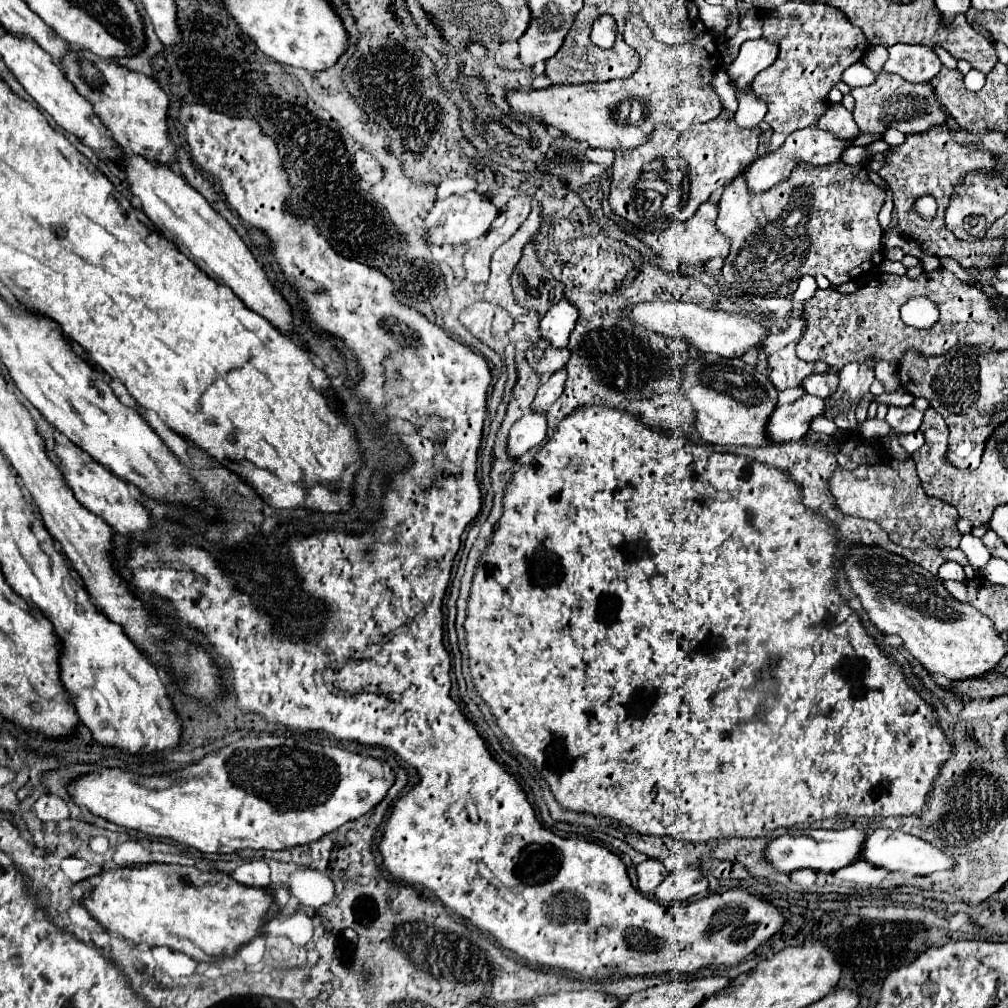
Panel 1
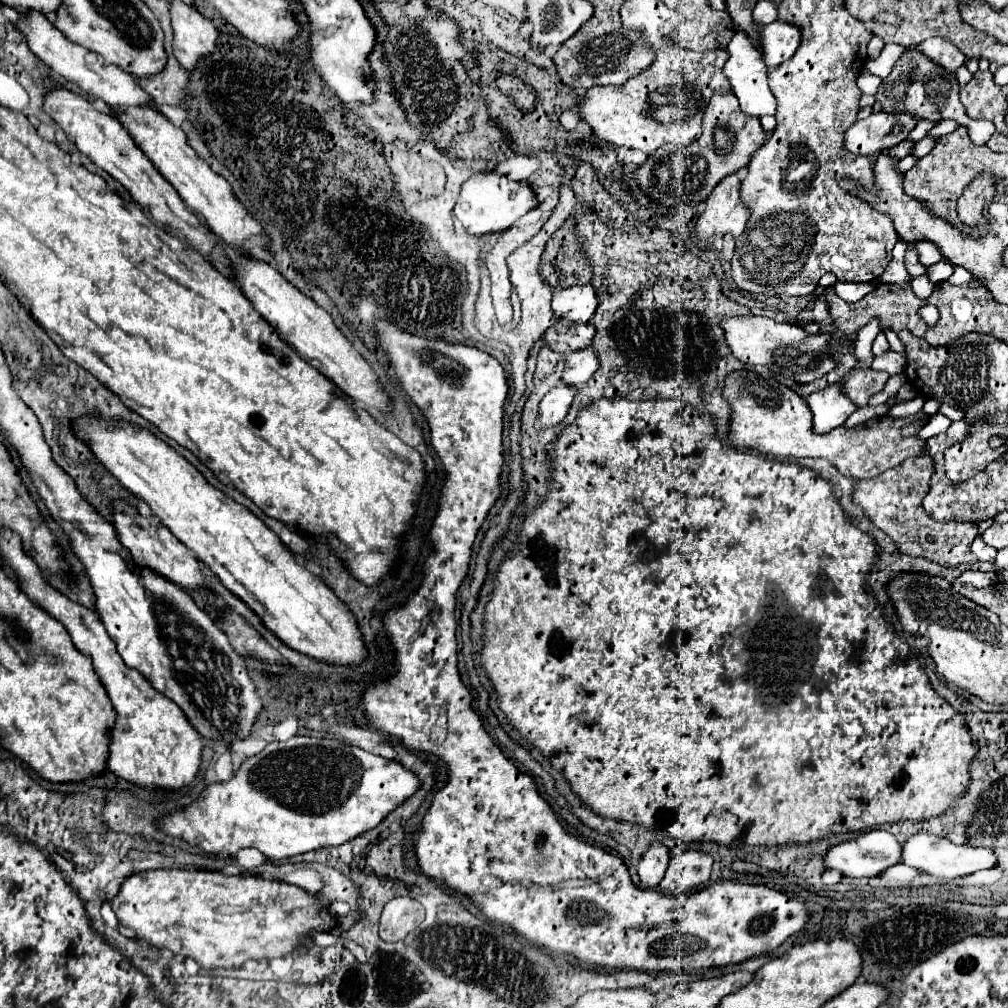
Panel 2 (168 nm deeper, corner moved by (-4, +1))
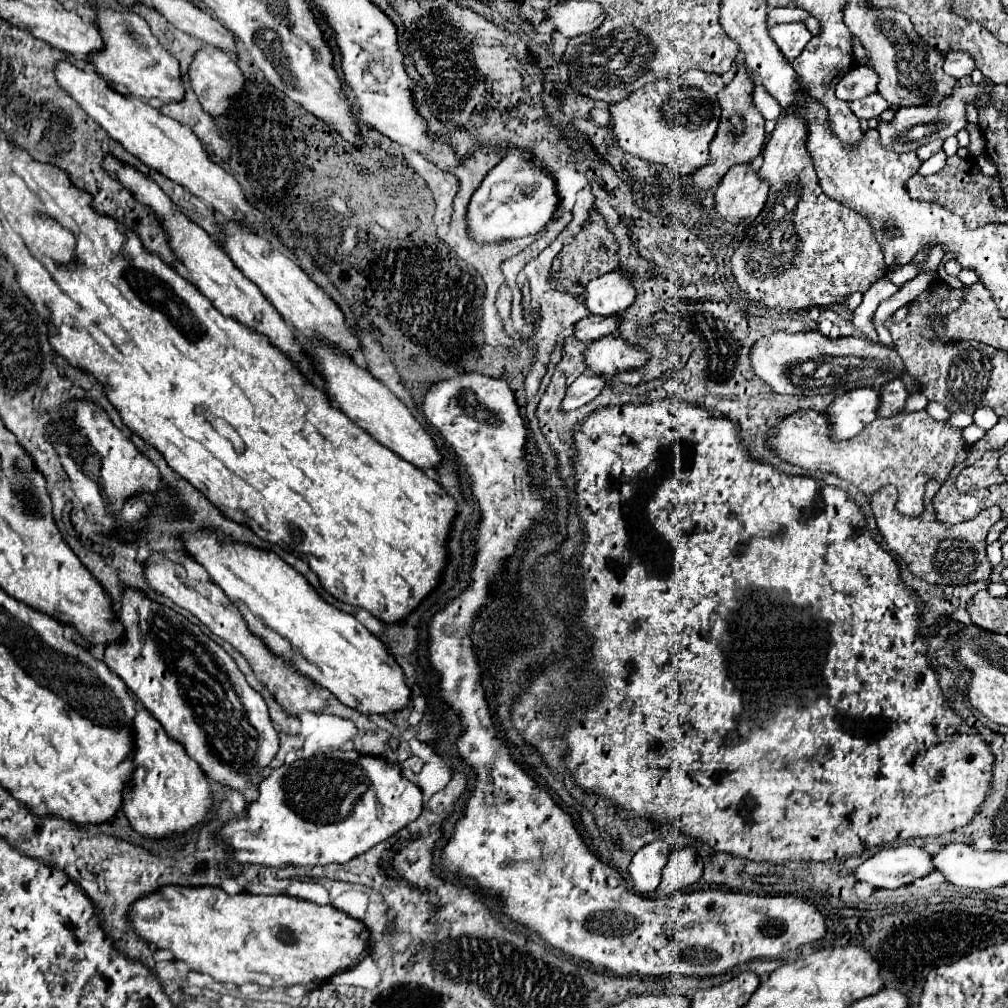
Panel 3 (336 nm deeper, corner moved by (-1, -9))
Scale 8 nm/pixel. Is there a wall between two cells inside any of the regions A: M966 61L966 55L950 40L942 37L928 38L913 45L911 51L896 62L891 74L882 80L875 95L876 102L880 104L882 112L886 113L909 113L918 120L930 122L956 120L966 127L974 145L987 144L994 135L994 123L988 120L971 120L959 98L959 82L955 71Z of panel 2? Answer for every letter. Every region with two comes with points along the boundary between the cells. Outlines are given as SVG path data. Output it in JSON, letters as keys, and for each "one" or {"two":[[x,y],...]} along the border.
{"A":{"two":[[912,49],[918,50],[941,67],[954,73]]}}

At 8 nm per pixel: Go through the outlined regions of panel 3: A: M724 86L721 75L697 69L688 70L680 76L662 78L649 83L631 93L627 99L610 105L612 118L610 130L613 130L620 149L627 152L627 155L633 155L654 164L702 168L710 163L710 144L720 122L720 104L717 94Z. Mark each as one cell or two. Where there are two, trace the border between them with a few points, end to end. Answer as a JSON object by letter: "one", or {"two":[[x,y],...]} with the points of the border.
{"A":"one"}

